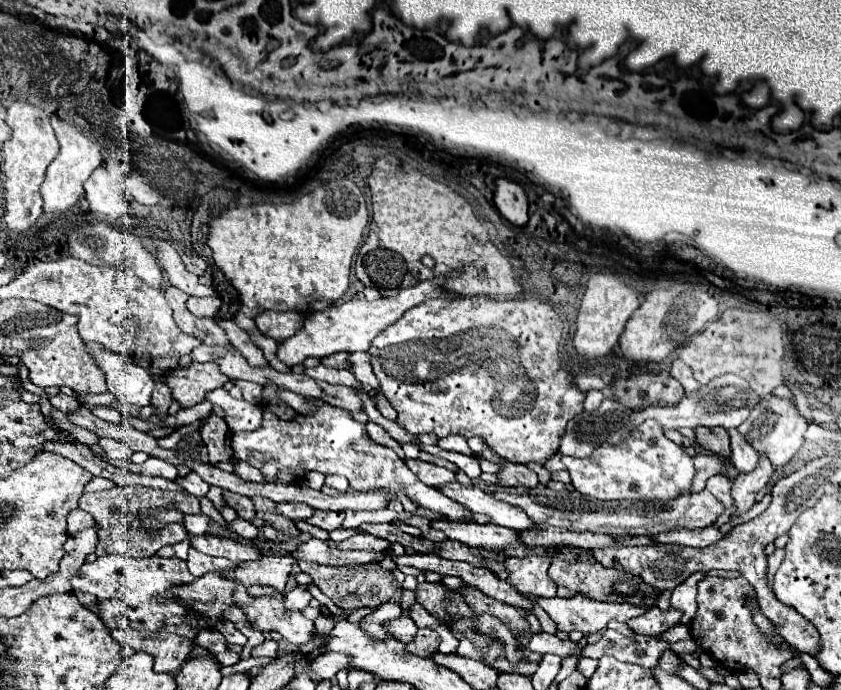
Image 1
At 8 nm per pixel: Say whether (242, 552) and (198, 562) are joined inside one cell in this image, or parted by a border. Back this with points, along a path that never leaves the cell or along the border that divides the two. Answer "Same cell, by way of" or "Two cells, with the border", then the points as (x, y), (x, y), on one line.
Two cells, with the border (191, 547), (211, 557), (225, 558), (236, 564)

